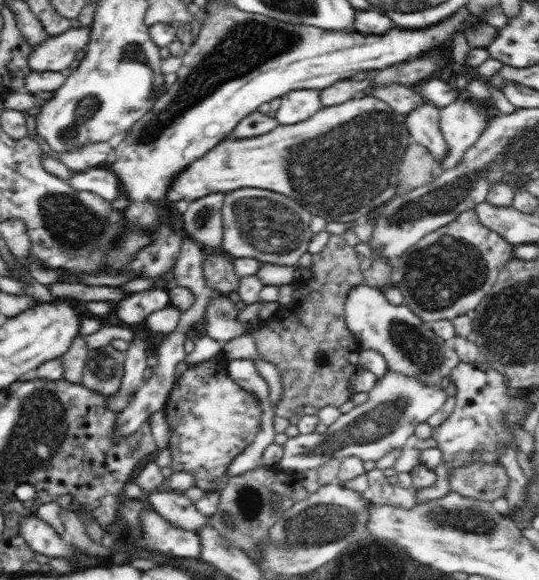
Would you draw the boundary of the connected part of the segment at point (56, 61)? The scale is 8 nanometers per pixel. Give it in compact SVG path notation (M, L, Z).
M89 26L53 36L29 53L29 69L35 72L68 72L76 64L75 53L85 51L89 41Z

